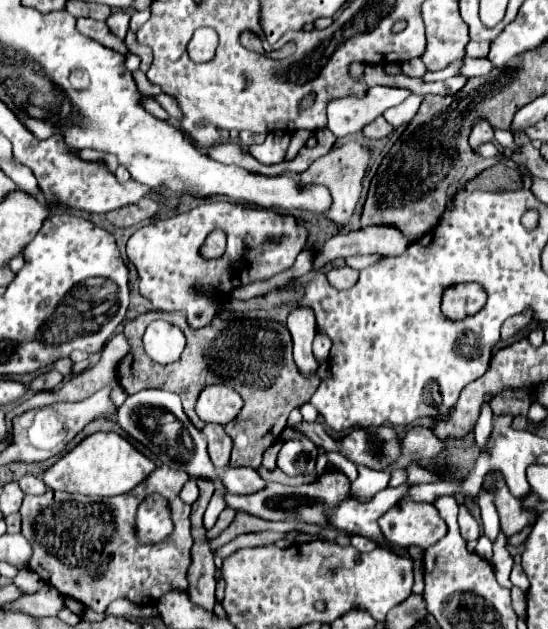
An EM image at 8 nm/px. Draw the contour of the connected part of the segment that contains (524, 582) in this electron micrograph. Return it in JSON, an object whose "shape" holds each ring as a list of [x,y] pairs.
{"shape":[[[518,563],[514,565],[514,569],[512,569],[512,573],[510,573],[510,581],[512,581],[514,587],[520,587],[522,591],[528,589],[528,577],[524,575],[524,569],[522,569]]]}

